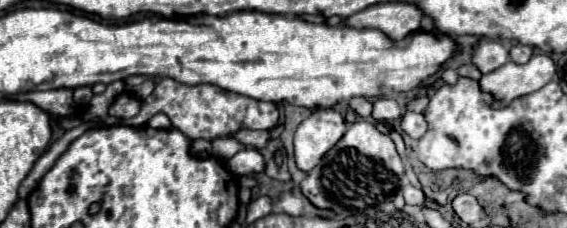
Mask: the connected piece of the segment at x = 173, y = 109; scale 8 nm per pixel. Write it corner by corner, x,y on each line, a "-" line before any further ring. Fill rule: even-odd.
164,78
156,84
154,92
144,98
142,102
142,110
138,112
138,116
124,120
124,124
128,126
144,126
154,114
164,112
172,126
176,130
182,132
182,120
188,120
186,124
186,136
188,138
204,138
208,142
212,142
218,136
230,136
240,128
248,128
248,130
272,130
278,124
278,108
272,102
262,102
262,100
254,100
248,96
240,96
240,94
228,94
224,90
220,90
218,86
208,86
208,84
200,84
200,86
184,86
172,78

